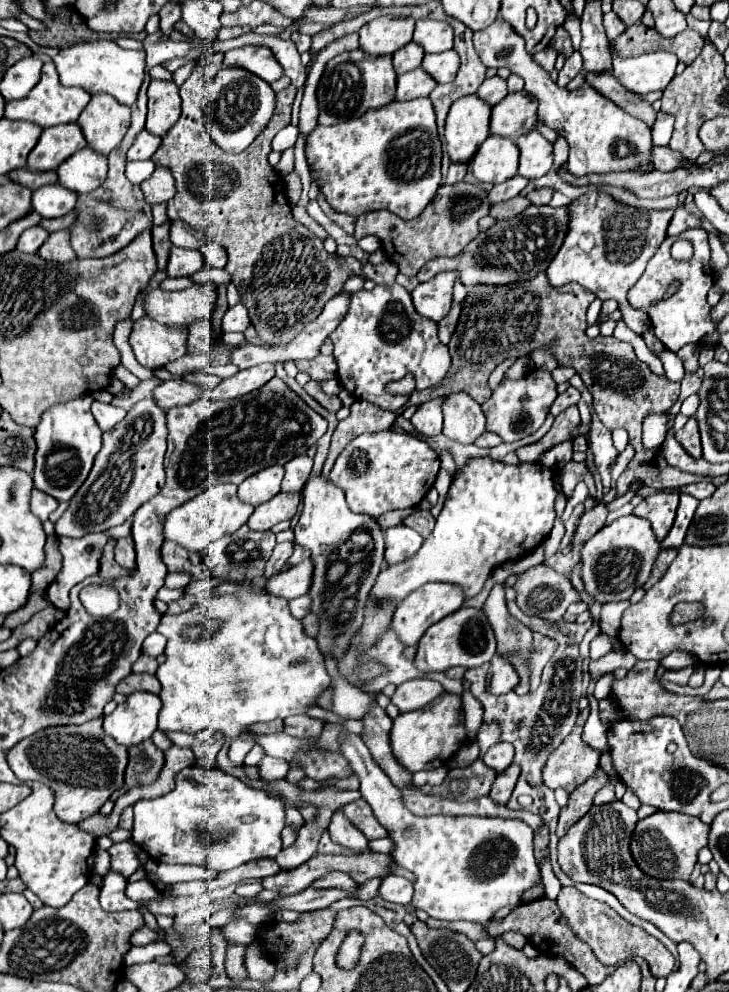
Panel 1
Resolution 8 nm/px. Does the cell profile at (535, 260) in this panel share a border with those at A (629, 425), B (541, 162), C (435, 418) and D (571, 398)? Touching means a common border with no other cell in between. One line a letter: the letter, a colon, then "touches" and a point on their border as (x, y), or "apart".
A: touches (507, 283)
B: apart
C: apart
D: apart

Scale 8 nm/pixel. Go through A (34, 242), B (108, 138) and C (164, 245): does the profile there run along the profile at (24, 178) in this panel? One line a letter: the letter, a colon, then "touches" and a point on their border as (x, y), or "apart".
A: apart
B: apart
C: apart

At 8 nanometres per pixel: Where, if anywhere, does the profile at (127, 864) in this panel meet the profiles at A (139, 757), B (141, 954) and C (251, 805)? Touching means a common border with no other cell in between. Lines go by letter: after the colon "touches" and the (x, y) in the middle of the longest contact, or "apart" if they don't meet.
A: apart
B: apart
C: touches (137, 844)

